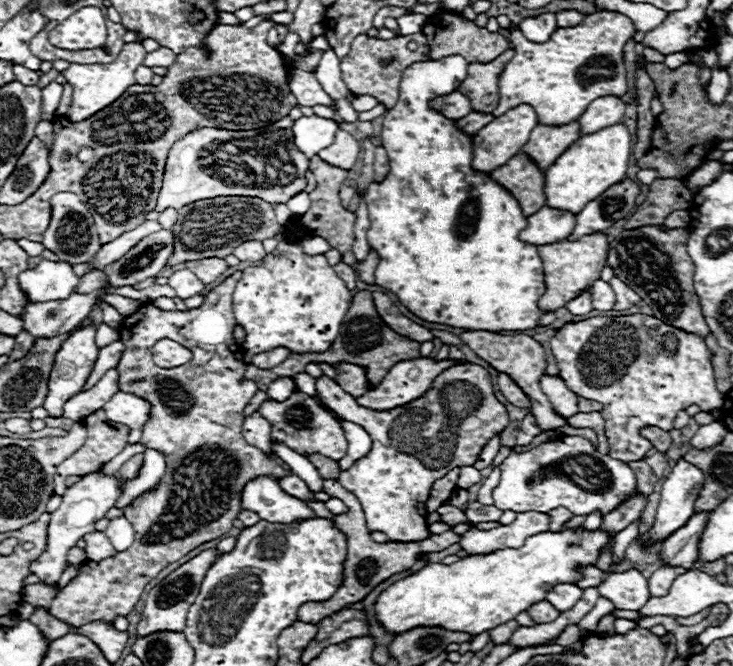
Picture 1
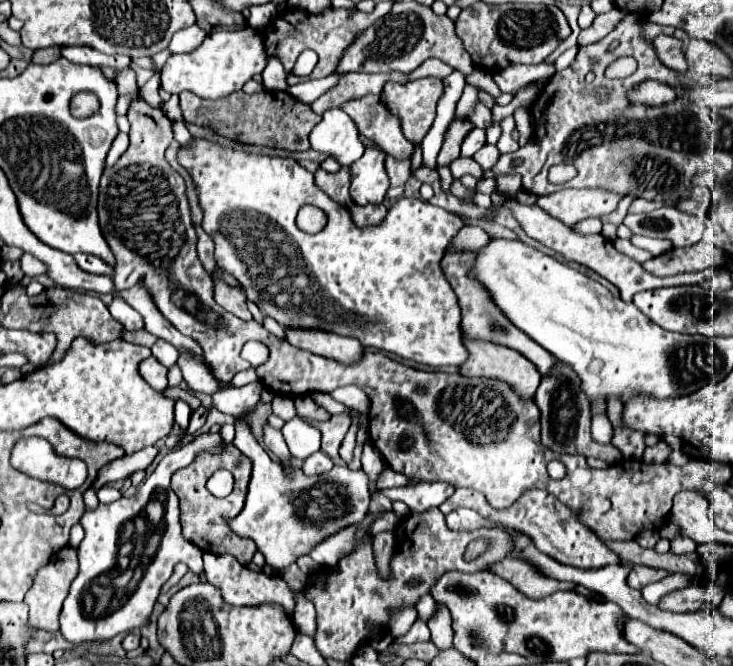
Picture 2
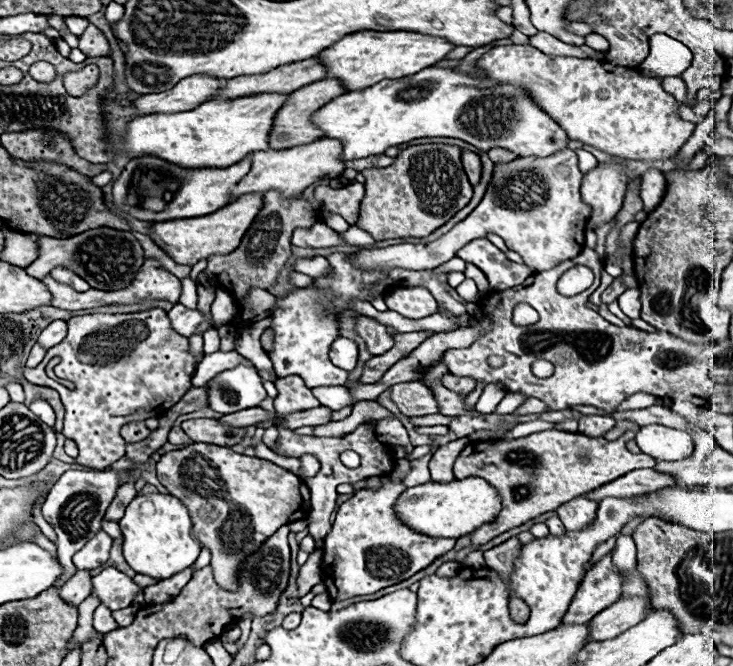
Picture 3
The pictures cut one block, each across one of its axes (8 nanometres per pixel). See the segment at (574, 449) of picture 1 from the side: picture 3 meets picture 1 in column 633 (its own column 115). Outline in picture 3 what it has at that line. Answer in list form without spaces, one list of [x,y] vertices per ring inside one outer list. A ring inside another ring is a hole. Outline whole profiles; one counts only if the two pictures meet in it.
[[[68,470],[64,472],[58,482],[48,492],[42,514],[46,522],[50,522],[58,534],[58,560],[62,566],[62,578],[56,582],[56,588],[64,584],[64,580],[70,578],[70,574],[76,572],[72,564],[72,556],[100,532],[102,518],[106,508],[110,506],[112,498],[116,496],[116,490],[120,488],[120,472],[116,470]]]

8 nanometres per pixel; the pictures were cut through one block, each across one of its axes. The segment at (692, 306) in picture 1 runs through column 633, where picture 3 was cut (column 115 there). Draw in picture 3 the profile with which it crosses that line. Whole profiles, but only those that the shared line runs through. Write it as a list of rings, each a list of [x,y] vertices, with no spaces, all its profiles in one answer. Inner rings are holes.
[[[94,228],[84,234],[60,240],[60,238],[40,238],[38,240],[38,256],[26,268],[34,278],[48,276],[56,266],[64,266],[84,278],[92,288],[98,290],[118,290],[132,282],[140,266],[144,264],[144,250],[132,232],[120,232],[112,228]]]

